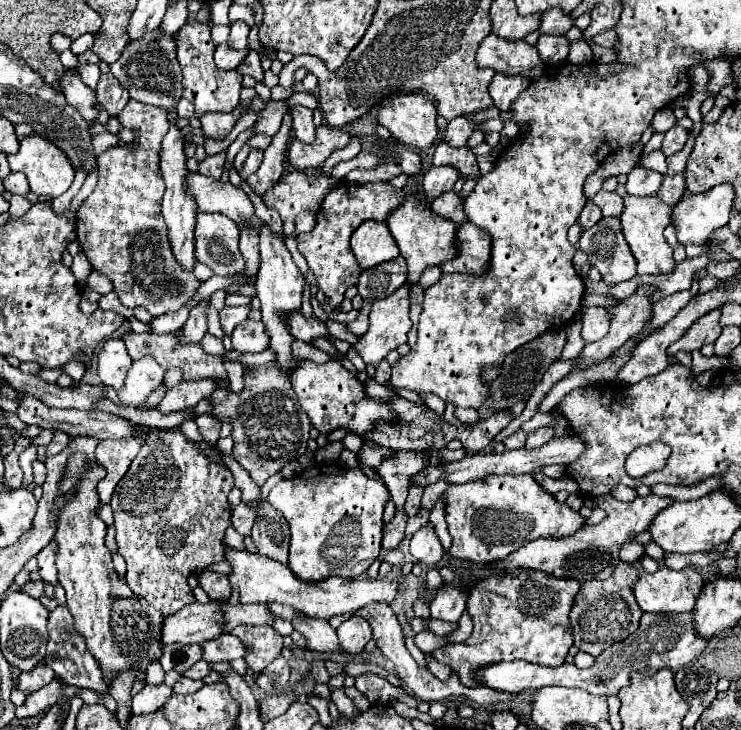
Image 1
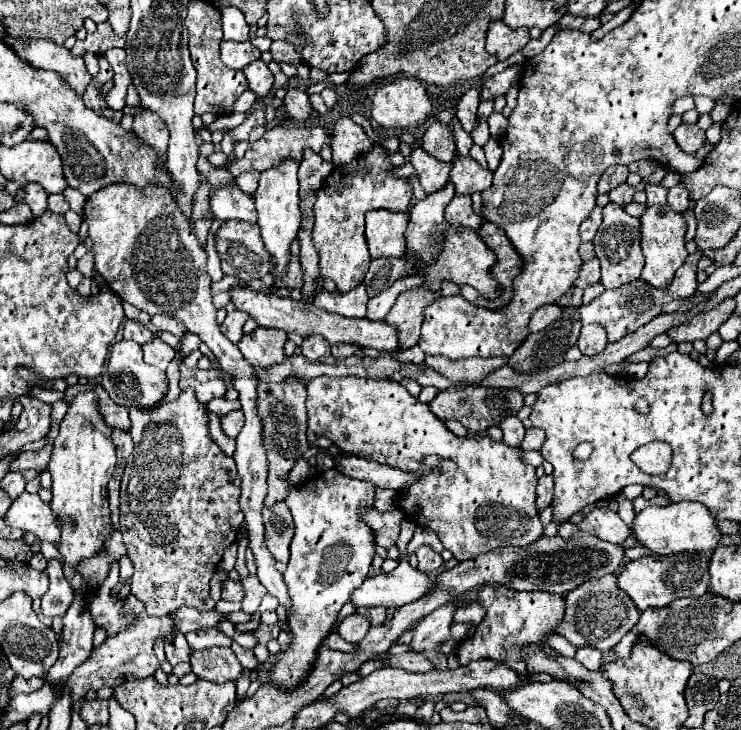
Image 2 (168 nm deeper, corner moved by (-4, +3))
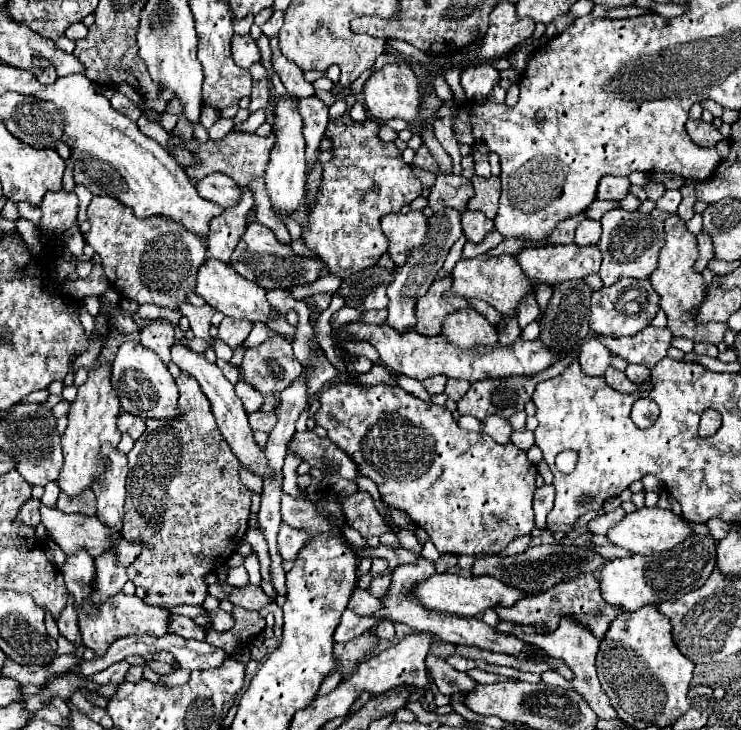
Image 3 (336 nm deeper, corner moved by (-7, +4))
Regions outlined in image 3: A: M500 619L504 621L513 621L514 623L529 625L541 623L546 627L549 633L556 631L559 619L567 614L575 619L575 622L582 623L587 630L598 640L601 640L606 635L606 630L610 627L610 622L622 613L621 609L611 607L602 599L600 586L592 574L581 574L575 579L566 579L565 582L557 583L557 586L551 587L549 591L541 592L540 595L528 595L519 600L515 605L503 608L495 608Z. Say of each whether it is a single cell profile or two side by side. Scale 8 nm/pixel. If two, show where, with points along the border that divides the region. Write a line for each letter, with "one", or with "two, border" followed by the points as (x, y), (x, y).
A: one

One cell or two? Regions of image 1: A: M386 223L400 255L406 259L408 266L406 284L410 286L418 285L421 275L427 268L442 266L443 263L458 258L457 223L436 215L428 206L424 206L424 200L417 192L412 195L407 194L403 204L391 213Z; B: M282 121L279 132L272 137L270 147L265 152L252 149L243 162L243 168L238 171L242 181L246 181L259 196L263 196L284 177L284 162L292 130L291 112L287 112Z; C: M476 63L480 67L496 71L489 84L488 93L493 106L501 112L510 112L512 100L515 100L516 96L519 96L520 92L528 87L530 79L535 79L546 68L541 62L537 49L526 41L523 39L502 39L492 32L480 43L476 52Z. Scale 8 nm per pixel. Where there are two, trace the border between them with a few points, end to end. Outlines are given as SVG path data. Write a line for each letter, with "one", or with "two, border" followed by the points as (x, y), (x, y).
A: one
B: two, border (264, 152), (262, 161), (256, 171), (245, 180)
C: two, border (496, 73), (524, 74), (529, 80)

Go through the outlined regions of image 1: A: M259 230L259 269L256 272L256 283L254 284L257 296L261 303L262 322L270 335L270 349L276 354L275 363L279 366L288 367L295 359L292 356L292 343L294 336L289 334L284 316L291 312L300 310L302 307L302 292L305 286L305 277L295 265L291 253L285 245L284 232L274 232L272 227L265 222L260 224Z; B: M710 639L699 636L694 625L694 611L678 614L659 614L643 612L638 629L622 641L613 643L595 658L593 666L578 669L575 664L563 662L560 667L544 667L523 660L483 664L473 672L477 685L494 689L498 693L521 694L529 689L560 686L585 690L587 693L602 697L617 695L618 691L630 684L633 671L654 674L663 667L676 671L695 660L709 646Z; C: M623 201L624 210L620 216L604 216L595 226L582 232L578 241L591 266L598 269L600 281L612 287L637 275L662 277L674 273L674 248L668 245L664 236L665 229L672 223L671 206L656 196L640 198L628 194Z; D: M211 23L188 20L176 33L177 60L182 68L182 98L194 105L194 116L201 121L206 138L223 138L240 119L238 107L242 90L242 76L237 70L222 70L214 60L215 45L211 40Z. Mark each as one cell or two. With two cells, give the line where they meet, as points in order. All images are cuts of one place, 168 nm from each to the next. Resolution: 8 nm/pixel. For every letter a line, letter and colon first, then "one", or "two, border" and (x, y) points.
A: one
B: one
C: two, border (620, 216), (621, 232), (634, 257), (637, 274)
D: two, border (237, 106), (230, 112), (208, 111), (198, 117)

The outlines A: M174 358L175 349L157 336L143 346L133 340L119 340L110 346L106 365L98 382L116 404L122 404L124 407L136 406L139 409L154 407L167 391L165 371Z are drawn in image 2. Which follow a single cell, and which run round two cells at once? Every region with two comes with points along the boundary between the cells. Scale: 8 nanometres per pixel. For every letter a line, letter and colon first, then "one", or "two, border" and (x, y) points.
A: two, border (142, 346), (143, 359), (152, 366), (159, 367), (164, 371)

